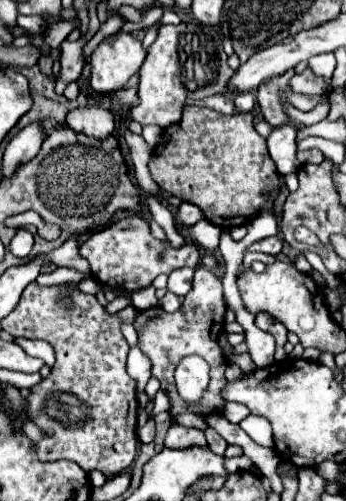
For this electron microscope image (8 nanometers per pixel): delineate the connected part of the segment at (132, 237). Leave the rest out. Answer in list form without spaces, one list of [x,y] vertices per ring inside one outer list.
[[[131,213],[117,223],[95,231],[85,239],[81,255],[89,261],[91,265],[91,275],[113,289],[123,289],[125,293],[133,293],[137,289],[149,287],[151,281],[165,273],[169,275],[173,269],[179,267],[197,267],[199,265],[199,251],[195,245],[185,243],[183,247],[175,249],[169,241],[159,241],[157,237],[151,235],[151,229],[147,221],[139,213]]]

